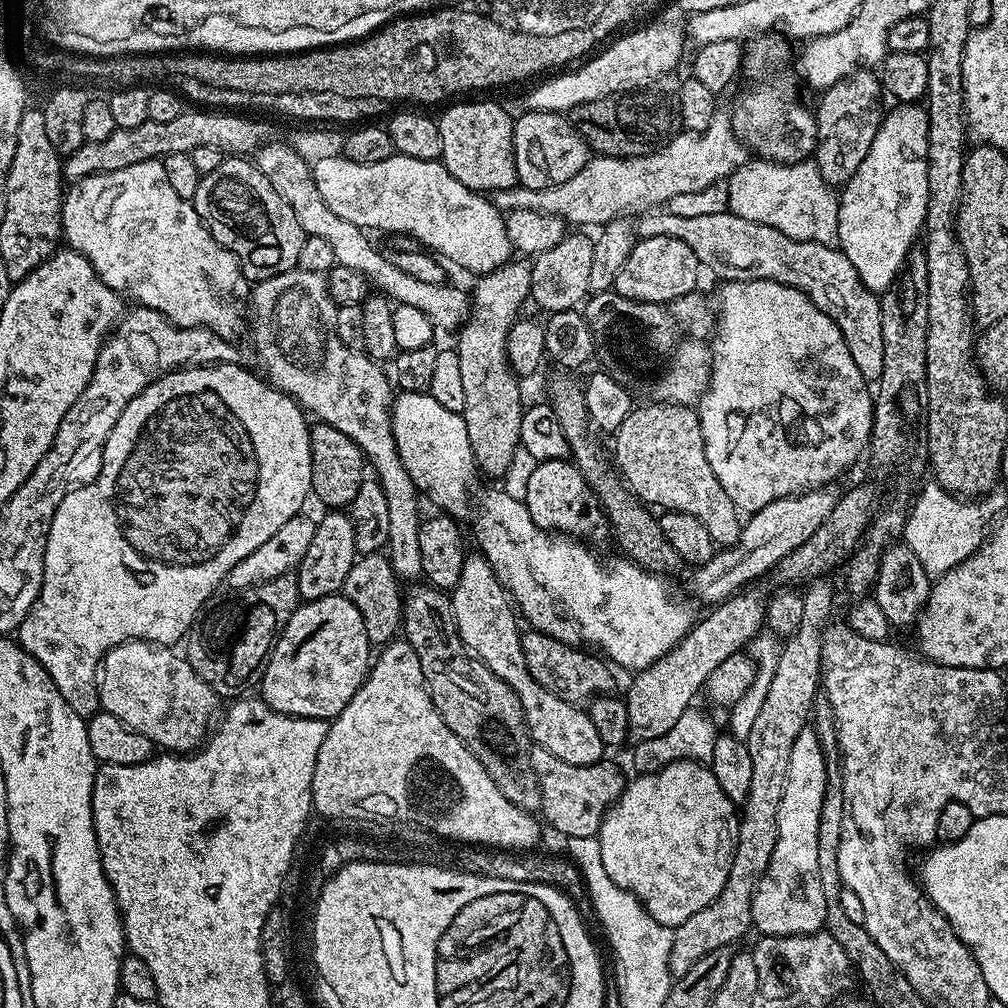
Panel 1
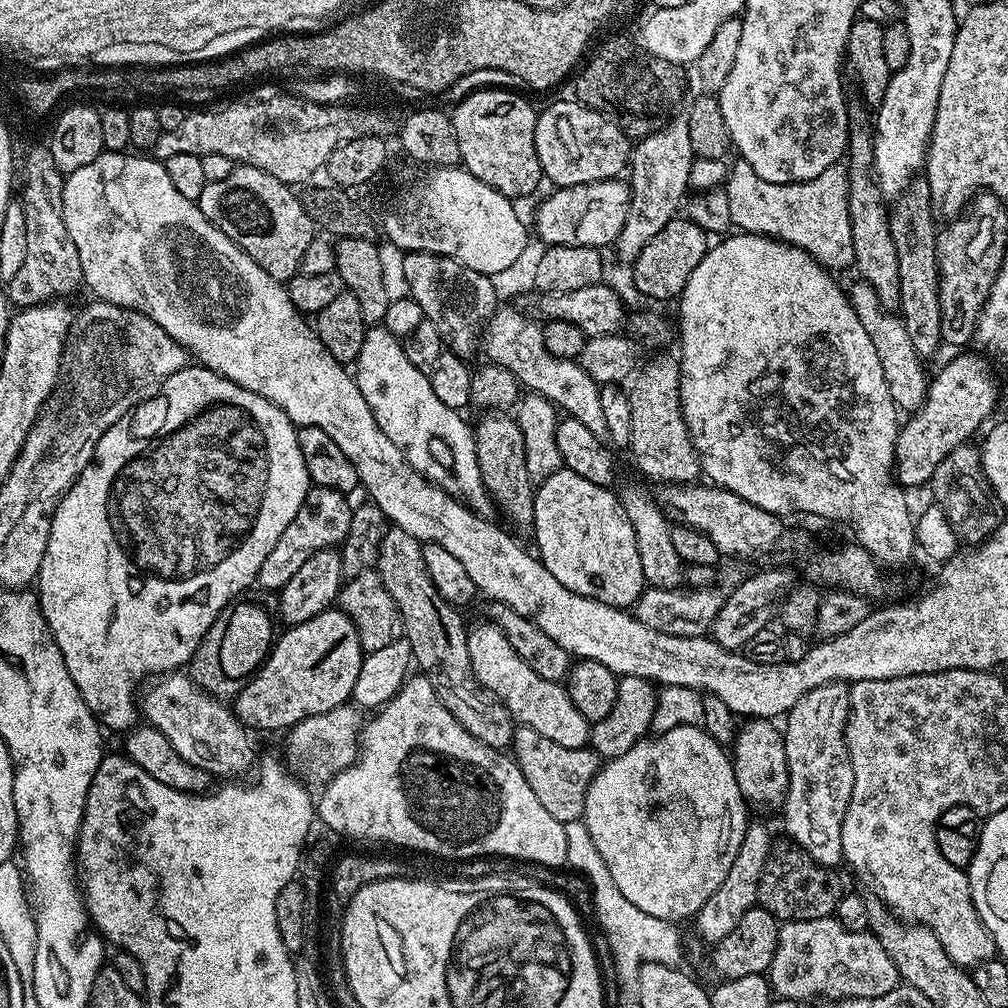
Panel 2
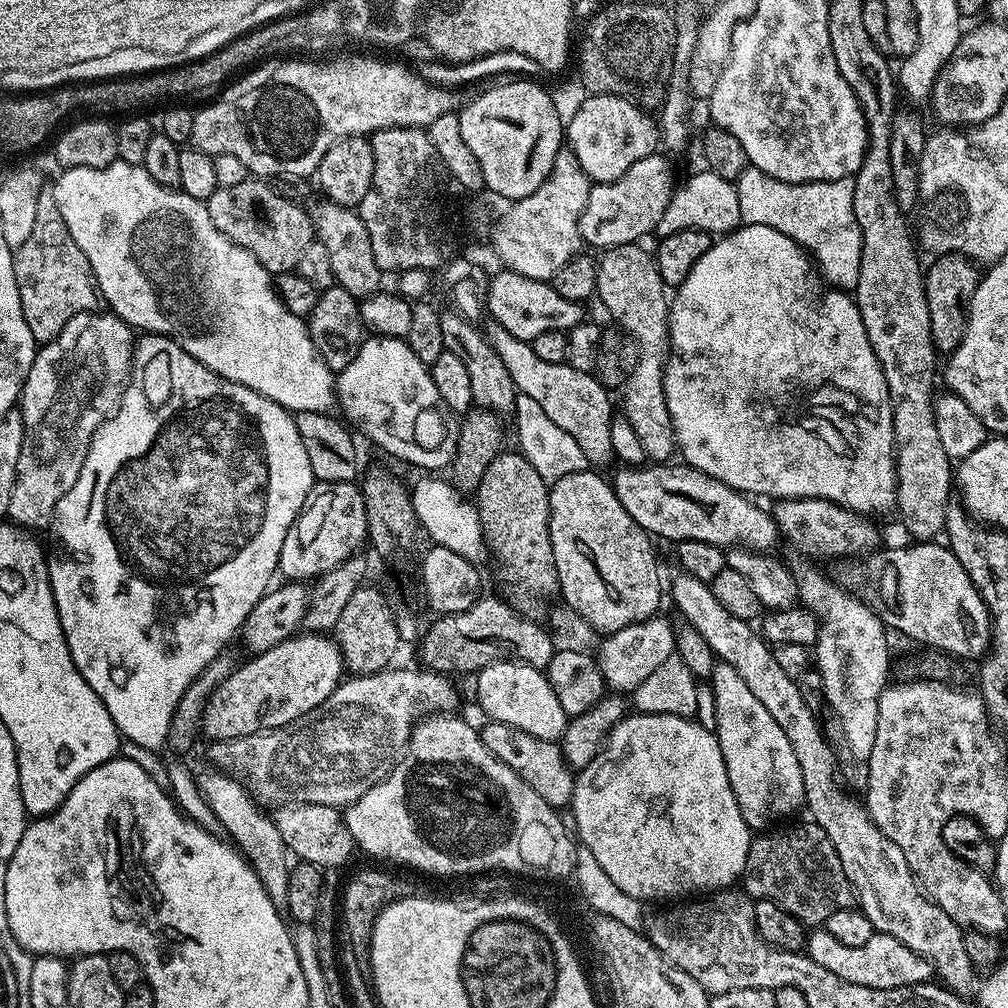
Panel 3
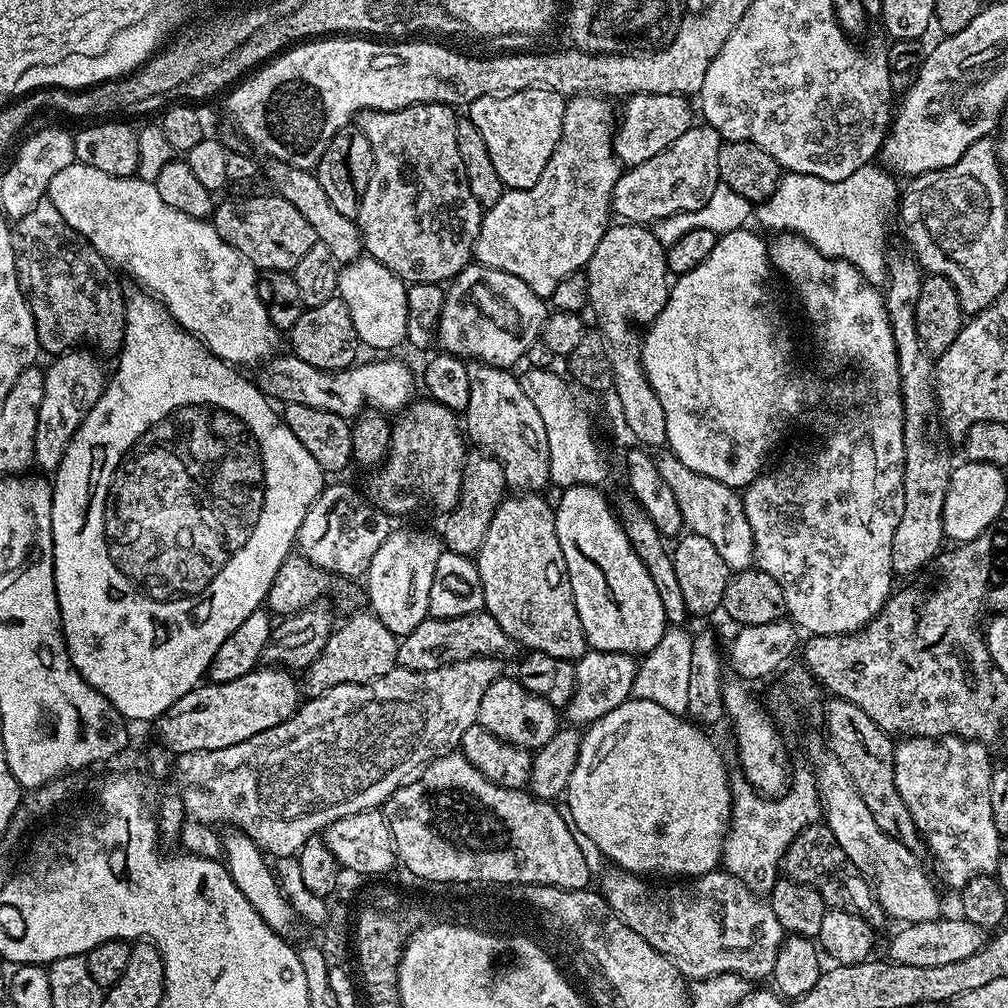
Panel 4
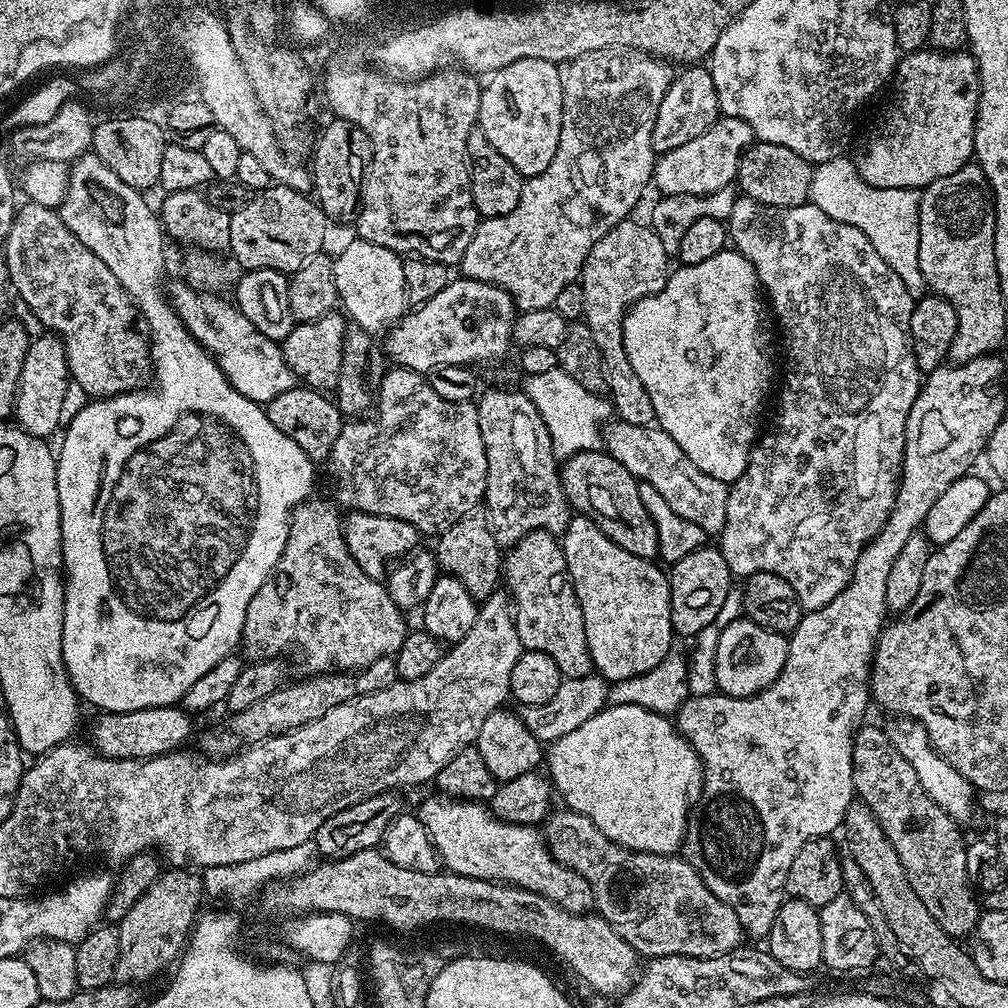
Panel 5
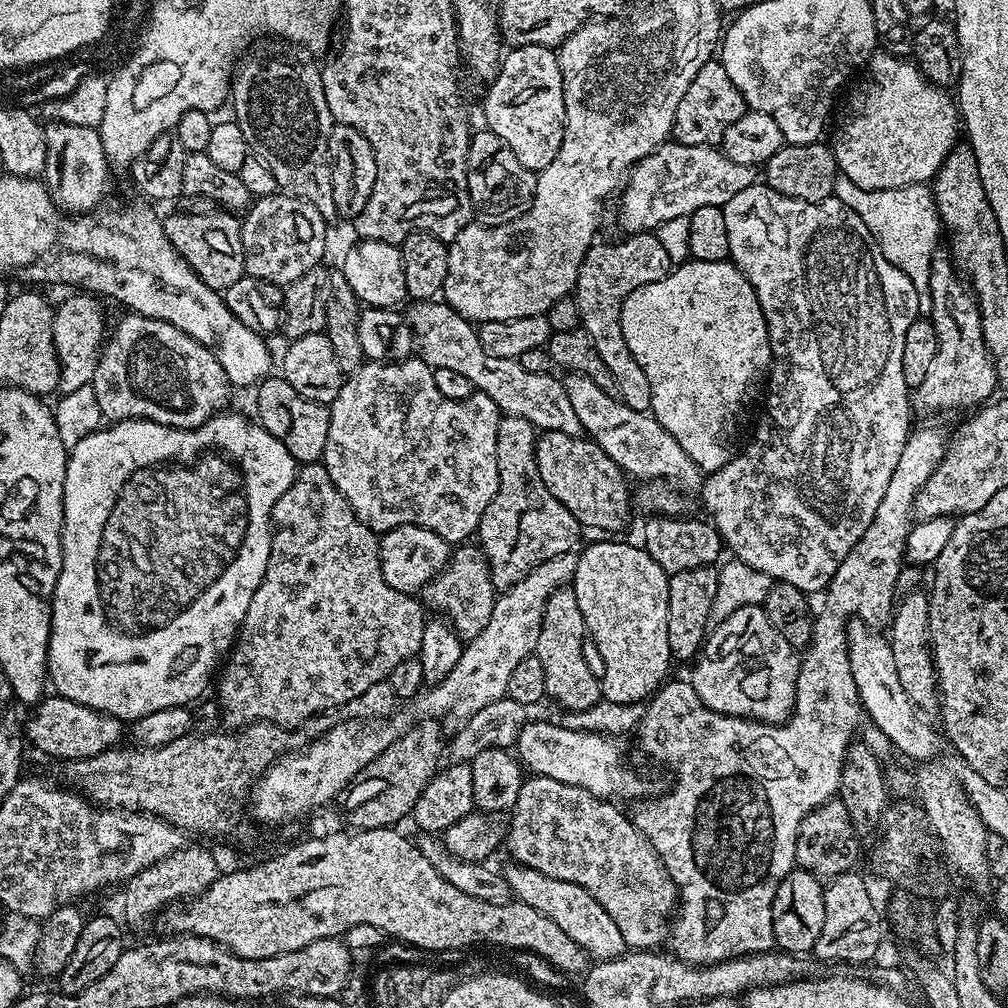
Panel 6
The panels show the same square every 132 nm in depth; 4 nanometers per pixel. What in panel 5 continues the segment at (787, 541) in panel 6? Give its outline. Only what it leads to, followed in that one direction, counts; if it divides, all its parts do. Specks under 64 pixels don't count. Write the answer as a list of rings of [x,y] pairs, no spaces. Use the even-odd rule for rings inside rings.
[[[745,195],[736,199],[733,212],[726,219],[726,223],[728,235],[735,250],[753,264],[753,268],[760,279],[761,289],[766,293],[767,299],[768,296],[772,299],[772,308],[776,311],[777,318],[780,319],[781,330],[784,331],[784,352],[788,355],[788,369],[784,372],[784,389],[780,392],[780,405],[776,408],[776,421],[773,422],[772,429],[765,436],[763,433],[752,445],[752,457],[748,459],[746,470],[729,487],[728,501],[726,502],[726,522],[723,530],[718,533],[718,540],[720,540],[718,547],[722,558],[726,558],[733,577],[747,578],[759,572],[778,574],[782,578],[786,578],[786,582],[790,582],[790,586],[794,586],[794,594],[798,594],[801,609],[813,612],[830,602],[834,602],[834,598],[838,598],[838,594],[842,594],[842,590],[852,580],[852,571],[862,554],[862,550],[870,540],[880,533],[890,510],[894,506],[896,491],[900,488],[900,469],[904,466],[906,418],[910,414],[910,406],[914,406],[914,398],[920,393],[922,380],[892,382],[892,386],[884,384],[884,388],[878,392],[876,400],[872,402],[870,410],[874,414],[866,412],[864,416],[856,418],[858,420],[856,424],[854,424],[854,418],[844,418],[844,414],[838,412],[840,358],[848,358],[848,350],[856,350],[856,342],[860,342],[864,338],[864,332],[874,330],[870,326],[882,326],[882,322],[886,320],[882,316],[882,312],[878,310],[870,288],[864,282],[866,276],[862,278],[862,274],[866,274],[866,272],[889,272],[890,266],[886,266],[886,262],[882,262],[878,250],[874,250],[870,238],[866,238],[866,234],[862,234],[862,230],[838,222],[834,218],[830,218],[830,214],[822,214],[822,210],[818,210],[818,206],[814,206],[810,202],[793,208],[775,208],[774,206],[759,204]],[[848,438],[850,440],[854,438],[854,446],[852,446],[852,454],[846,458]]]

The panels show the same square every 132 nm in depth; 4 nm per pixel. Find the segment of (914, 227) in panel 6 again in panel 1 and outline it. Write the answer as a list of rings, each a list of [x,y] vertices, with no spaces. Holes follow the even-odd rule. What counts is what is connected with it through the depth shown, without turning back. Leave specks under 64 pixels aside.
[[[750,158],[738,170],[732,172],[727,182],[727,211],[733,212],[738,218],[750,218],[750,222],[774,226],[774,230],[782,230],[782,234],[795,240],[809,240],[819,244],[832,244],[836,240],[840,201],[833,185],[822,178],[815,159],[797,160],[795,164],[777,164],[775,160]]]

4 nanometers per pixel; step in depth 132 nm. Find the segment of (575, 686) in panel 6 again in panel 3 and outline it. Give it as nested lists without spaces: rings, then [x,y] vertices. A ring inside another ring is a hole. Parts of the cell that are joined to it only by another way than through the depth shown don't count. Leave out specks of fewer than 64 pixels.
[[[502,450],[486,466],[486,474],[482,474],[474,493],[491,559],[496,559],[501,578],[520,596],[548,596],[558,588],[550,546],[549,487],[519,451]]]

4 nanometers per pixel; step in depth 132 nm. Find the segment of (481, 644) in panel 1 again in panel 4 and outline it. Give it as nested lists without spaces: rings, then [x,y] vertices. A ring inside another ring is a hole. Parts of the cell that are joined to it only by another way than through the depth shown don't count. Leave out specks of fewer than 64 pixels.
[[[508,674],[490,682],[490,687],[486,690],[486,694],[482,694],[482,702],[478,706],[478,722],[486,726],[490,734],[498,734],[498,738],[529,750],[546,746],[546,742],[554,738],[558,727],[556,716],[558,709],[550,706],[546,698],[538,698],[538,694],[530,694],[526,686],[522,686],[519,680]]]

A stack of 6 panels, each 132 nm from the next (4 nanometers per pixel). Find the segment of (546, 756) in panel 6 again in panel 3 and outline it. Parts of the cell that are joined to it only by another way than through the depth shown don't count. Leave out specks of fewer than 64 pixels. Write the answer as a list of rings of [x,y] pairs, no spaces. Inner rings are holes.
[[[636,712],[635,714],[629,714],[624,719],[619,720],[614,726],[614,730],[608,736],[608,739],[604,742],[604,747],[601,748],[600,753],[594,758],[594,762],[590,762],[586,767],[579,769],[575,773],[576,786],[574,788],[574,794],[572,795],[572,802],[570,805],[570,811],[574,814],[576,819],[575,835],[580,836],[579,843],[590,850],[590,854],[594,854],[594,858],[598,858],[598,866],[602,866],[602,870],[606,870],[606,874],[614,882],[614,886],[618,886],[618,890],[626,890],[626,894],[630,894],[636,900],[641,902],[647,902],[647,900],[668,900],[664,902],[676,902],[681,898],[692,898],[697,894],[711,894],[717,890],[727,889],[729,886],[741,879],[744,874],[744,867],[746,866],[746,854],[750,850],[754,839],[753,829],[749,828],[748,824],[743,820],[742,813],[738,808],[738,802],[735,801],[734,791],[730,788],[730,781],[726,774],[726,763],[723,762],[722,751],[719,745],[719,740],[716,737],[715,731],[710,728],[703,728],[699,722],[695,719],[687,716],[675,716],[668,713],[642,713]]]

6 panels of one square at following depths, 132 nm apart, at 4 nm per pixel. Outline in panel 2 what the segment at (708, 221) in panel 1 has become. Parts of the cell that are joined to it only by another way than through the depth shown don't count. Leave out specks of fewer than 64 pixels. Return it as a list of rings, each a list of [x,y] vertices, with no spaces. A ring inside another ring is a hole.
[[[857,282],[850,288],[850,299],[862,326],[866,326],[866,334],[870,334],[870,342],[874,342],[874,350],[878,350],[878,362],[882,362],[882,374],[886,378],[886,386],[890,386],[890,394],[901,409],[915,410],[924,403],[924,395],[928,393],[929,377],[924,377],[922,358],[910,346],[910,334],[906,334],[906,326],[895,311],[881,305],[874,286]]]

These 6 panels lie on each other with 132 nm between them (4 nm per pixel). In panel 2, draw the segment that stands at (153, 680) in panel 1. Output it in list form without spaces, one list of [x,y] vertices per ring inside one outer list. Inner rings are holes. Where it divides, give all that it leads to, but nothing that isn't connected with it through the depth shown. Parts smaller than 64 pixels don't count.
[[[180,670],[161,675],[149,684],[152,685],[140,694],[138,704],[141,715],[149,725],[170,738],[170,746],[174,746],[174,750],[178,750],[178,754],[182,754],[190,766],[206,770],[212,778],[243,777],[240,775],[251,766],[252,759],[254,764],[257,756],[248,737],[251,736],[249,729],[241,724],[227,703],[208,695],[196,685],[191,675]]]

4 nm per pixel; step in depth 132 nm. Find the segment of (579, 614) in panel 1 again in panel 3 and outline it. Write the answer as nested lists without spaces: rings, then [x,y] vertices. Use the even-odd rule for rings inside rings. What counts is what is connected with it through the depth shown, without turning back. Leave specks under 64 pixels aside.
[[[369,335],[362,347],[358,350],[358,358],[354,358],[354,362],[350,362],[350,366],[346,366],[346,370],[342,370],[336,376],[336,403],[339,411],[344,411],[344,414],[342,414],[343,419],[357,433],[359,433],[358,431],[364,432],[365,438],[373,440],[382,451],[389,452],[390,455],[397,456],[398,459],[405,460],[406,463],[413,464],[416,468],[424,468],[420,470],[432,470],[428,468],[447,469],[451,465],[454,454],[456,453],[456,443],[458,442],[458,434],[460,432],[457,417],[446,406],[446,402],[442,402],[442,394],[438,394],[438,386],[434,386],[434,378],[432,377],[429,365],[423,364],[418,358],[418,354],[414,354],[414,350],[410,350],[407,339],[398,336]]]

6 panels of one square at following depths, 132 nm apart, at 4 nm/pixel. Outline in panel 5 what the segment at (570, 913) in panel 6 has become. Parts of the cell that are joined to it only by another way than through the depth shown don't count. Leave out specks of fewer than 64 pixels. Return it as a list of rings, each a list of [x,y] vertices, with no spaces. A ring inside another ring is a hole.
[[[435,795],[421,802],[418,815],[430,834],[439,863],[447,871],[458,876],[525,888],[544,896],[567,912],[588,914],[593,911],[590,882],[552,857],[543,831],[530,824],[511,824],[500,820],[492,815],[487,803]]]

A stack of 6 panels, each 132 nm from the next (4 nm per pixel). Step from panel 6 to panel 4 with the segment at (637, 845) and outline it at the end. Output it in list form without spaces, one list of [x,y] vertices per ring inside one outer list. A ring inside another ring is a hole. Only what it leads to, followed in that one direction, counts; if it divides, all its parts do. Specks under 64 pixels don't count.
[[[609,867],[609,872],[603,873],[604,888],[602,895],[604,901],[618,913],[622,922],[634,930],[654,950],[658,950],[665,958],[670,960],[678,969],[680,975],[689,981],[705,980],[718,974],[739,972],[748,977],[749,981],[756,982],[771,977],[774,958],[778,954],[780,944],[786,935],[784,927],[774,918],[774,910],[767,899],[761,898],[757,893],[751,892],[742,881],[734,878],[729,872],[717,870],[707,872],[701,876],[685,879],[683,882],[668,882],[648,884],[645,877],[627,872],[621,868]]]

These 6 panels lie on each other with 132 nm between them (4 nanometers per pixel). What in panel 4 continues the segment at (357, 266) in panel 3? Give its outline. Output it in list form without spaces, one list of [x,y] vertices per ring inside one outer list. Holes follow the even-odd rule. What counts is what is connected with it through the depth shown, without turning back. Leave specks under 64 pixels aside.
[[[269,161],[266,164],[266,176],[274,184],[275,193],[290,202],[292,206],[310,223],[316,234],[317,241],[329,247],[339,265],[360,258],[363,253],[363,240],[359,225],[349,216],[341,214],[330,203],[330,198],[323,193],[322,184],[315,173],[309,169],[292,167],[288,163]]]

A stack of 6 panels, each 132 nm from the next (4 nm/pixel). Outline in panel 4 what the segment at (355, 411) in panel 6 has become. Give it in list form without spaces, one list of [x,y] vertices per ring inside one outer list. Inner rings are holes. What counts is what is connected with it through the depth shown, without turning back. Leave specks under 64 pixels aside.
[[[413,399],[395,417],[388,456],[369,475],[373,476],[368,480],[367,499],[392,518],[432,515],[440,518],[451,512],[458,502],[466,459],[466,440],[457,413],[451,412],[437,400],[423,399]]]

